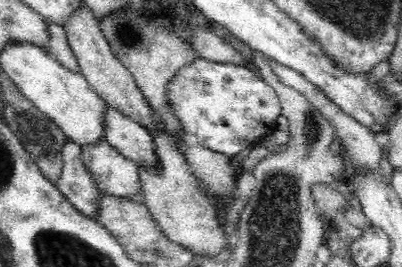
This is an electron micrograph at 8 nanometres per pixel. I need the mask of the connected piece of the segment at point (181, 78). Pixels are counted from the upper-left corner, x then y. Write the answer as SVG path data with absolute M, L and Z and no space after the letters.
M197 57L170 81L168 106L182 124L183 133L200 145L227 156L235 156L246 147L262 145L264 136L276 131L276 119L282 113L275 89L257 76L256 71L234 63L218 63Z

